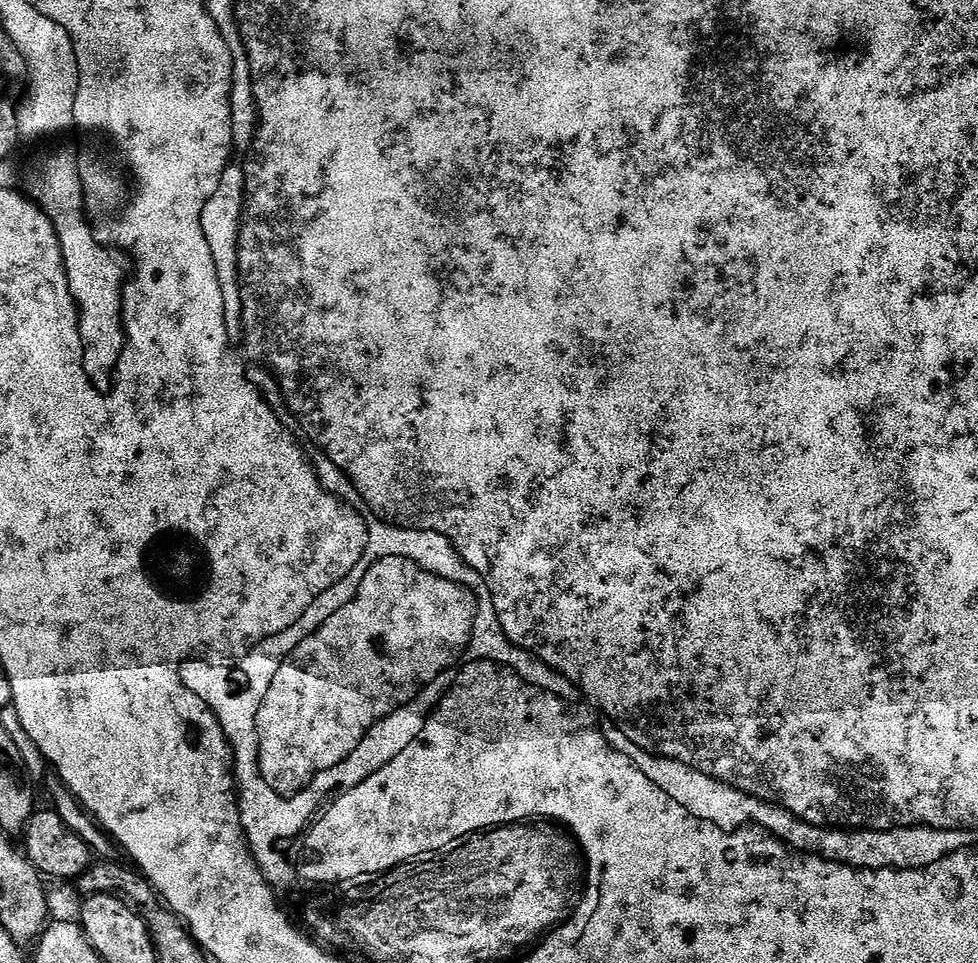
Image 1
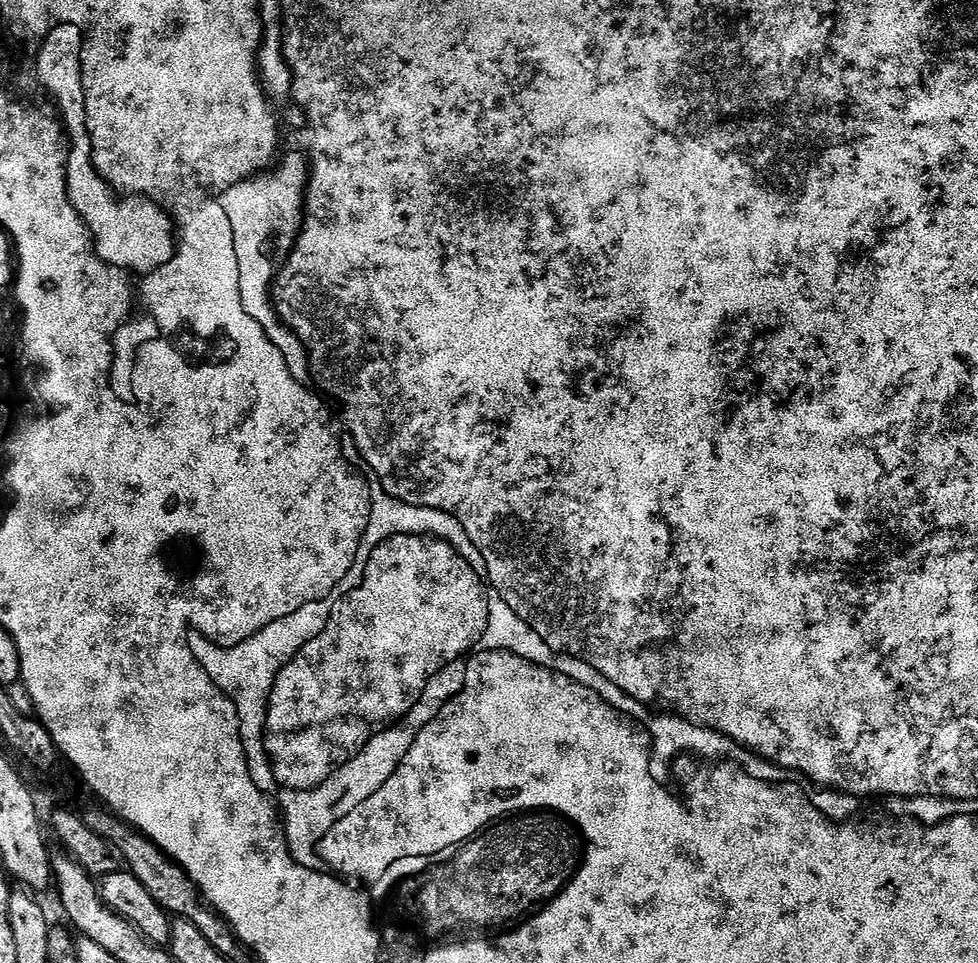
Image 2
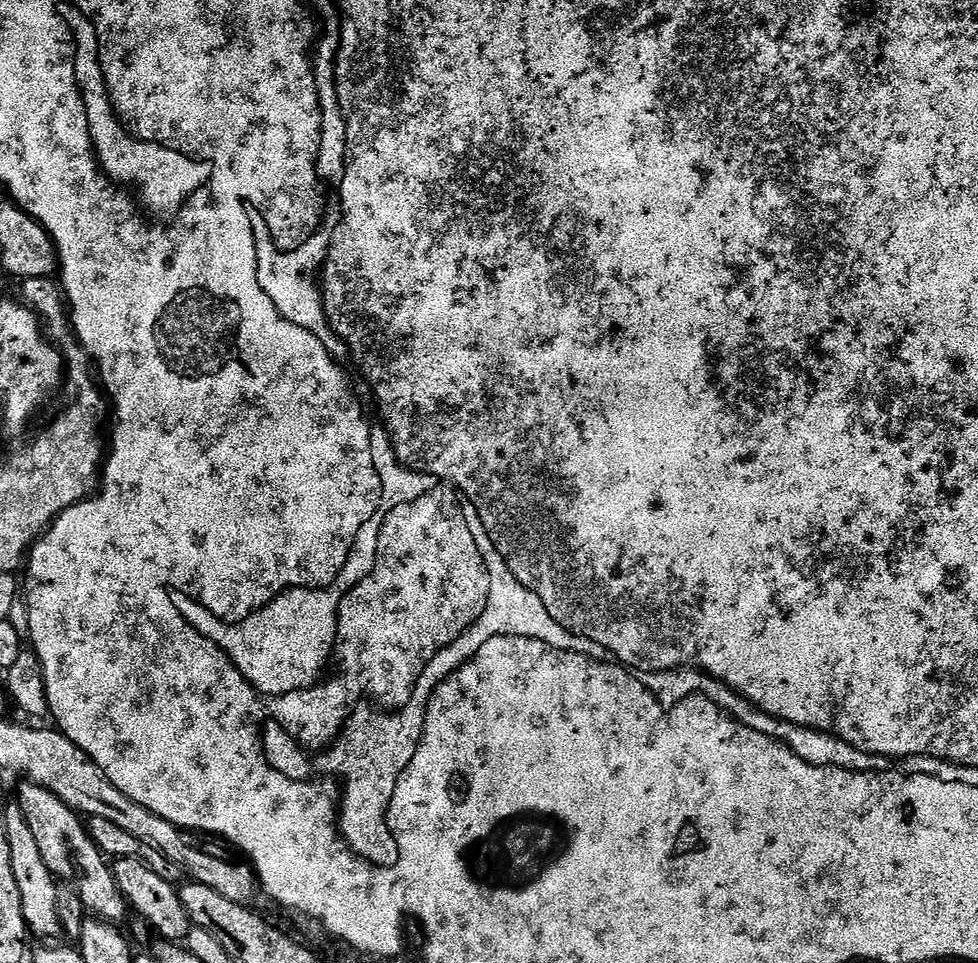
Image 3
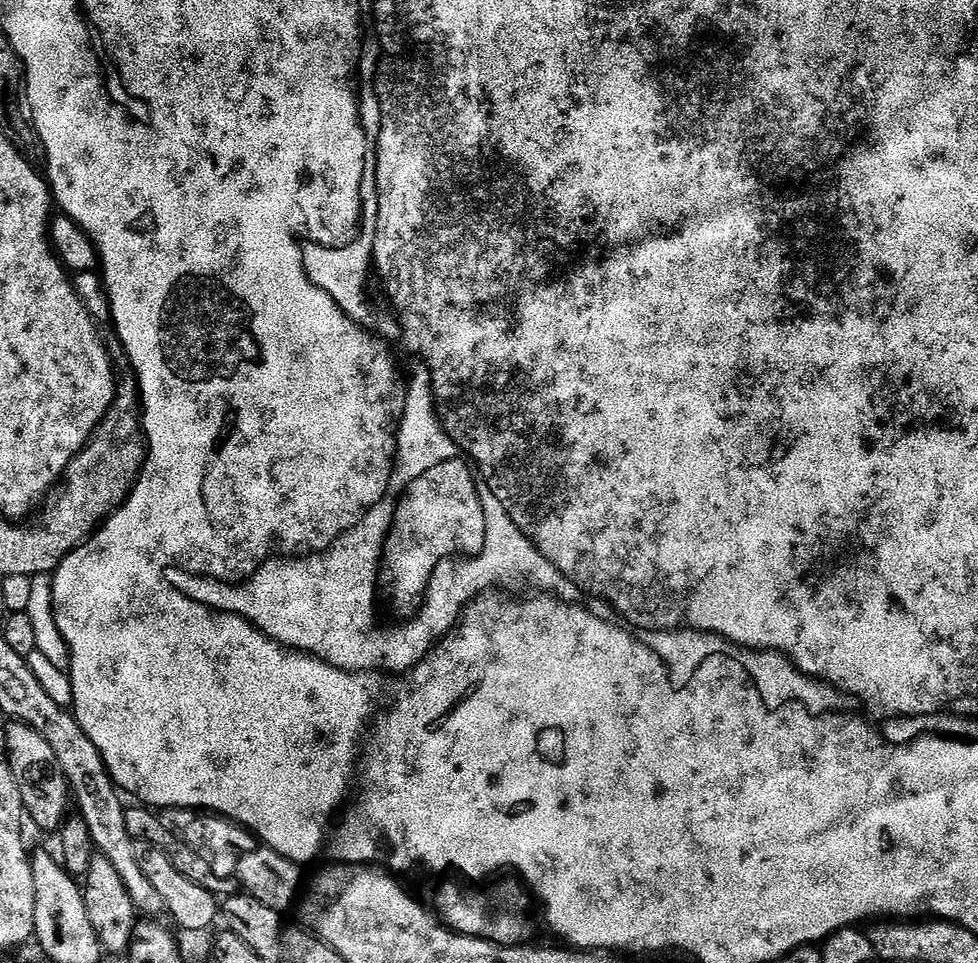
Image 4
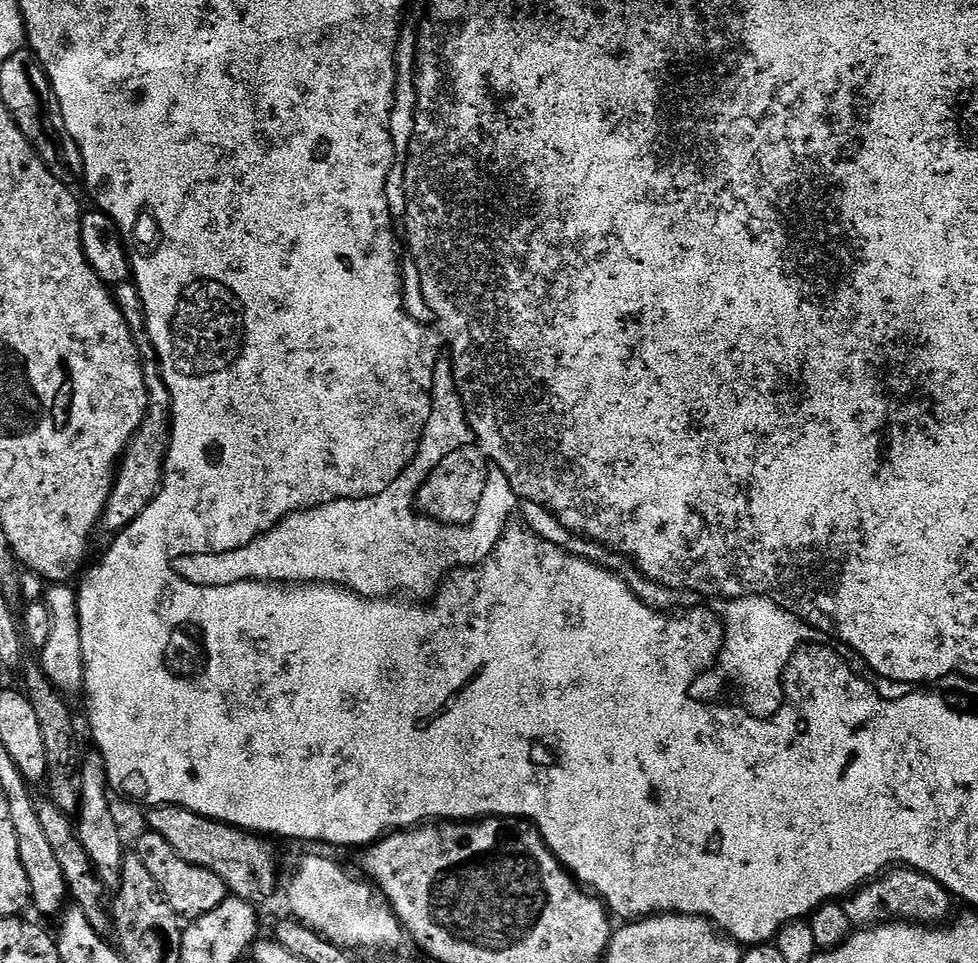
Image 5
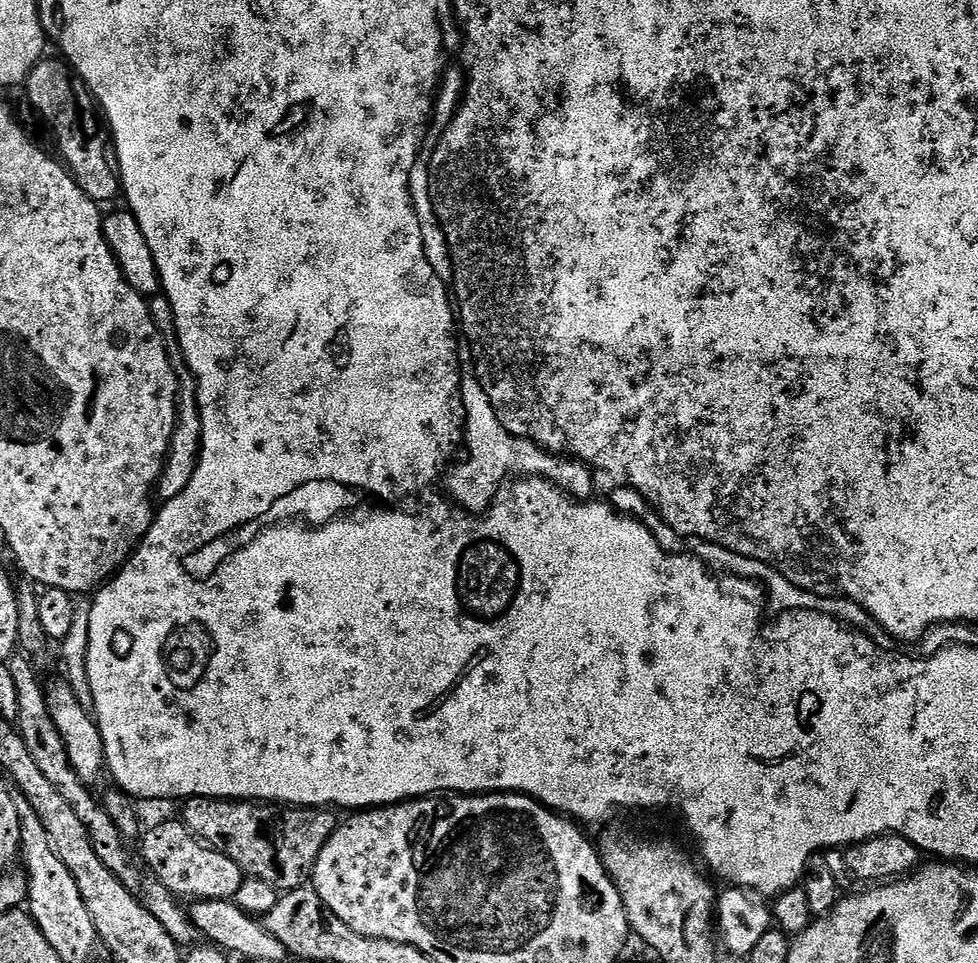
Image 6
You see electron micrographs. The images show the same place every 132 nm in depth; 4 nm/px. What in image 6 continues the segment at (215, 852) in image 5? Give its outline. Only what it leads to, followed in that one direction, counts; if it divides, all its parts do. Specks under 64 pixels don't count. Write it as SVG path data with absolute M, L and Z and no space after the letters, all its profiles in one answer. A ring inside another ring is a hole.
M189 796L183 804L178 812L179 819L199 840L204 841L208 847L226 854L226 858L234 858L234 862L238 862L245 877L266 882L281 893L303 888L311 881L312 871L318 862L318 854L322 854L322 846L326 846L330 834L334 834L338 823L338 817L335 816L337 813L328 808L288 806L281 811L284 812L281 816L276 816L277 805L271 802L211 800L205 796Z

